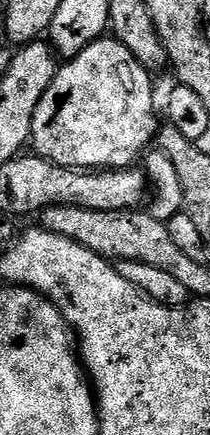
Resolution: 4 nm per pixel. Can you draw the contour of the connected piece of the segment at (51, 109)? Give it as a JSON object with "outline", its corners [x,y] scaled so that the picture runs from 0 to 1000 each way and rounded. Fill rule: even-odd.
{"outline":[[[495,80],[452,94],[386,126],[333,133],[314,145],[276,152],[243,198],[214,209],[195,237],[176,237],[176,255],[157,264],[157,292],[148,294],[148,324],[167,333],[162,349],[219,370],[248,370],[276,379],[305,379],[319,389],[390,389],[400,393],[505,393],[514,389],[614,389],[629,386],[705,349],[710,336],[743,322],[748,299],[762,294],[767,278],[738,271],[738,205],[719,198],[724,170],[667,149],[633,117],[595,108],[571,94],[548,92],[543,83]]]}

